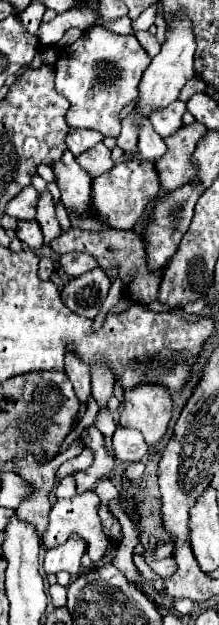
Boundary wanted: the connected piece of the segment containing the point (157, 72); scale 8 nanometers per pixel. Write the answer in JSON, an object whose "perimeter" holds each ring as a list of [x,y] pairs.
{"perimeter":[[[179,16],[179,20],[175,20],[171,24],[171,28],[167,30],[167,40],[161,46],[161,52],[151,60],[151,64],[147,66],[141,84],[139,84],[139,102],[133,106],[133,110],[121,120],[123,130],[121,136],[117,138],[117,146],[125,152],[125,154],[135,154],[137,152],[137,142],[139,142],[139,120],[149,120],[151,112],[159,110],[159,108],[167,108],[167,104],[173,104],[175,100],[179,100],[179,94],[183,90],[183,86],[195,76],[193,70],[193,54],[195,54],[195,36],[191,32],[191,24],[187,24],[187,20],[183,20],[183,16]]]}

